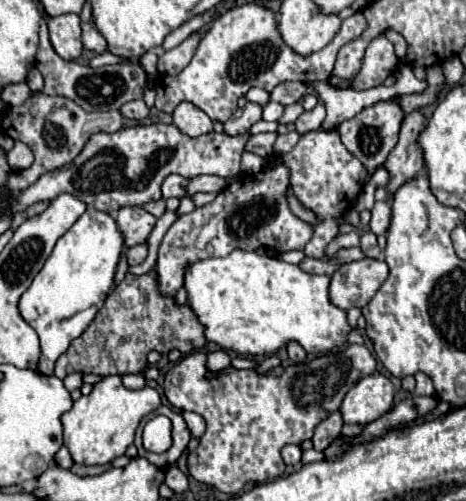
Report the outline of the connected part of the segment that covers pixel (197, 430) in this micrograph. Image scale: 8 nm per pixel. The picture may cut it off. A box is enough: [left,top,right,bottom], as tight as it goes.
[183,411,205,437]

